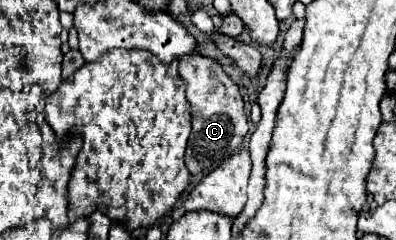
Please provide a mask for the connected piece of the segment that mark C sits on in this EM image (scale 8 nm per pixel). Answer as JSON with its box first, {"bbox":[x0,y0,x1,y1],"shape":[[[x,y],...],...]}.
{"bbox":[180,54,248,174],"shape":[[[186,54],[180,58],[180,76],[186,80],[186,98],[192,112],[192,134],[186,150],[186,166],[190,174],[208,174],[220,162],[240,150],[244,136],[248,134],[248,116],[238,86],[226,76],[222,66],[206,56]]]}

